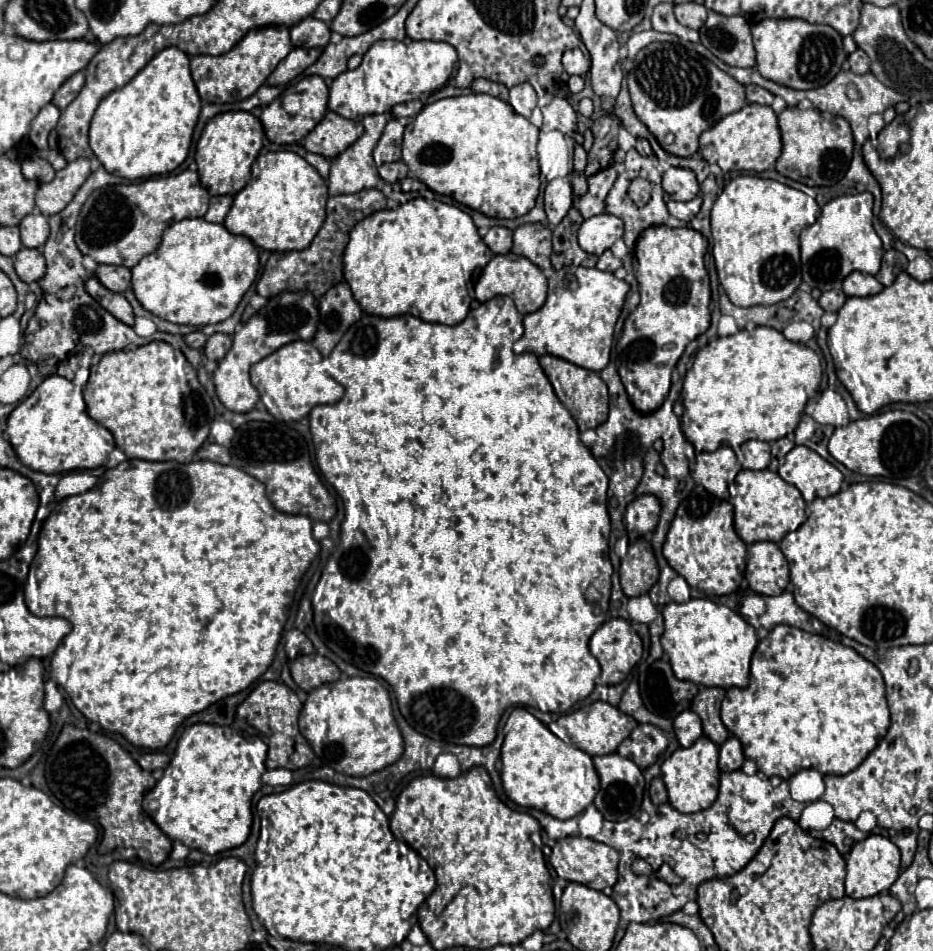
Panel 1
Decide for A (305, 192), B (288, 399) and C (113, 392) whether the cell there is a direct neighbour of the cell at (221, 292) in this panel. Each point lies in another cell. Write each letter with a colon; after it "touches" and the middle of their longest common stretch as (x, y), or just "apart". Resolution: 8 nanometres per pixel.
A: touches (242, 235)
B: apart
C: apart

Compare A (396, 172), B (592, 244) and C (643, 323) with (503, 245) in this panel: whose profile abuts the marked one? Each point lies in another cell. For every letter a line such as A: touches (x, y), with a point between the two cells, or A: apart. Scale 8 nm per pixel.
A: apart
B: apart
C: apart

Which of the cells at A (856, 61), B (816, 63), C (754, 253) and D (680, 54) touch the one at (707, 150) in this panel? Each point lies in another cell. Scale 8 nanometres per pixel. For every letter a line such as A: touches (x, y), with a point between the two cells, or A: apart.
A: apart
B: apart
C: touches (746, 172)
D: touches (717, 123)

